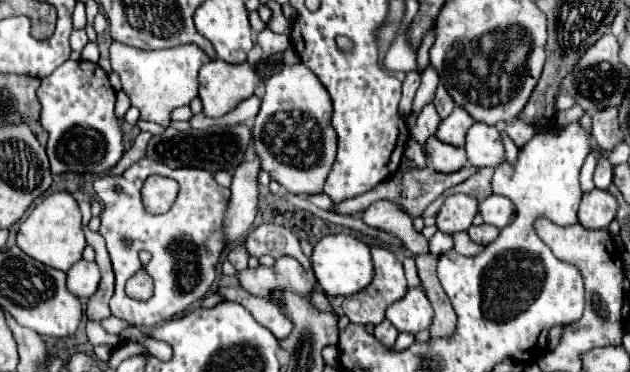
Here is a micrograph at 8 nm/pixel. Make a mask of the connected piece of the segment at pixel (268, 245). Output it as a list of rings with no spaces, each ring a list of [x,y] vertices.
[[[260,224],[258,228],[250,230],[244,238],[244,248],[248,256],[260,258],[260,256],[294,256],[306,270],[312,270],[310,258],[302,254],[298,238],[284,226],[278,224]]]

